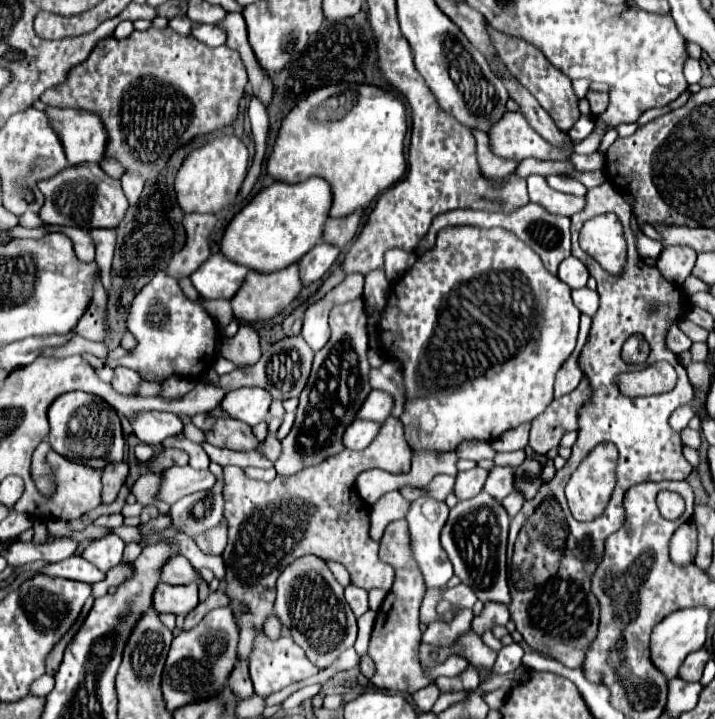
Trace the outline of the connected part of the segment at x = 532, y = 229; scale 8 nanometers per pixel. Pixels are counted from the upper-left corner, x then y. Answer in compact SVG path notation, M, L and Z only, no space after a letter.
M526 204L522 208L518 208L518 212L514 212L514 216L498 216L496 212L446 212L442 216L434 218L434 224L430 226L430 232L424 236L422 244L418 246L420 254L426 254L428 250L434 248L436 236L442 228L446 226L478 226L478 228L504 228L508 232L512 232L516 238L526 238L526 244L544 260L544 266L556 274L558 264L570 256L570 218L566 216L558 216L548 212L544 206L540 204Z

